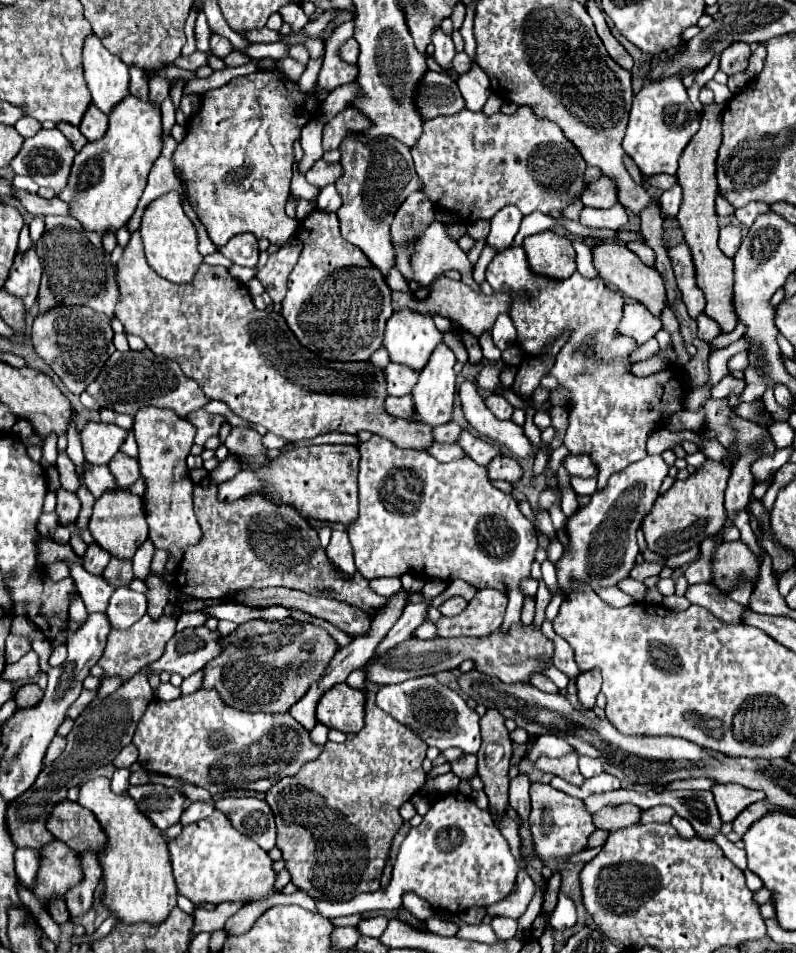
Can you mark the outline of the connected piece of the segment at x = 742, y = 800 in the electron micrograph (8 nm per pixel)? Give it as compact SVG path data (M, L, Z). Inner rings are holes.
M717 784L711 792L715 796L723 822L735 820L749 804L765 800L763 792L755 792L755 790L749 790L739 784Z

